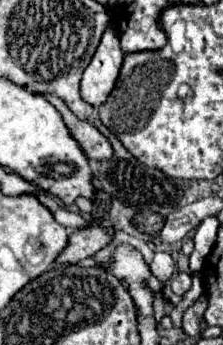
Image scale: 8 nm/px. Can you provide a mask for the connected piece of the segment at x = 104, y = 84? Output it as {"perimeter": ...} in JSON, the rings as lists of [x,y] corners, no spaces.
{"perimeter":[[[108,26],[102,34],[100,46],[84,70],[82,84],[80,84],[80,96],[98,108],[108,94],[112,92],[112,86],[116,84],[116,74],[120,72],[120,62],[124,54],[120,50],[120,38],[114,26]]]}

